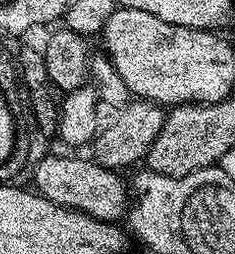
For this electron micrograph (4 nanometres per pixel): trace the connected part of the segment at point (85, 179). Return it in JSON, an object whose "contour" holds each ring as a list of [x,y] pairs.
{"contour":[[[43,157],[34,162],[35,185],[38,196],[49,199],[55,205],[69,207],[76,213],[84,213],[97,221],[118,222],[129,208],[129,189],[114,169],[106,169],[94,159],[83,157]]]}

